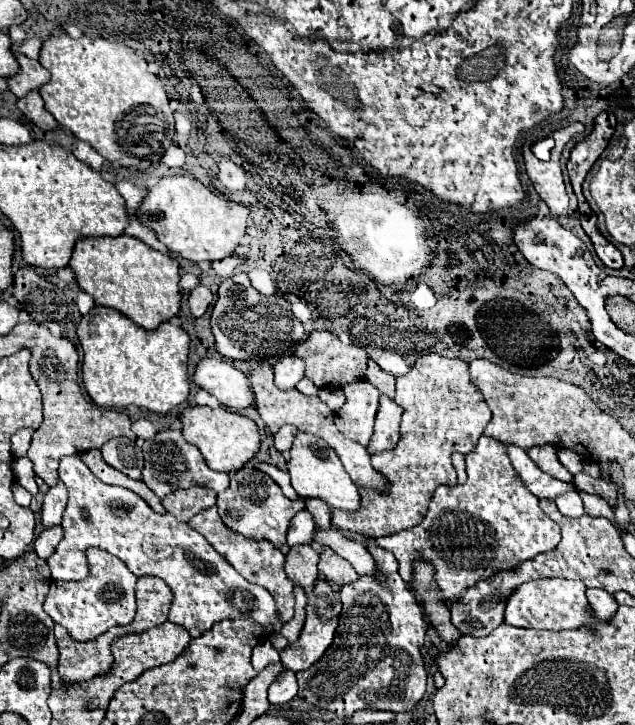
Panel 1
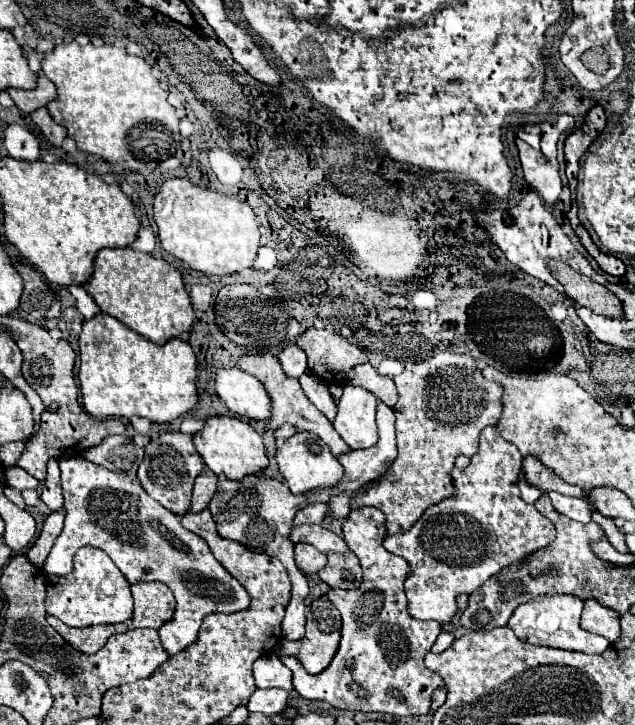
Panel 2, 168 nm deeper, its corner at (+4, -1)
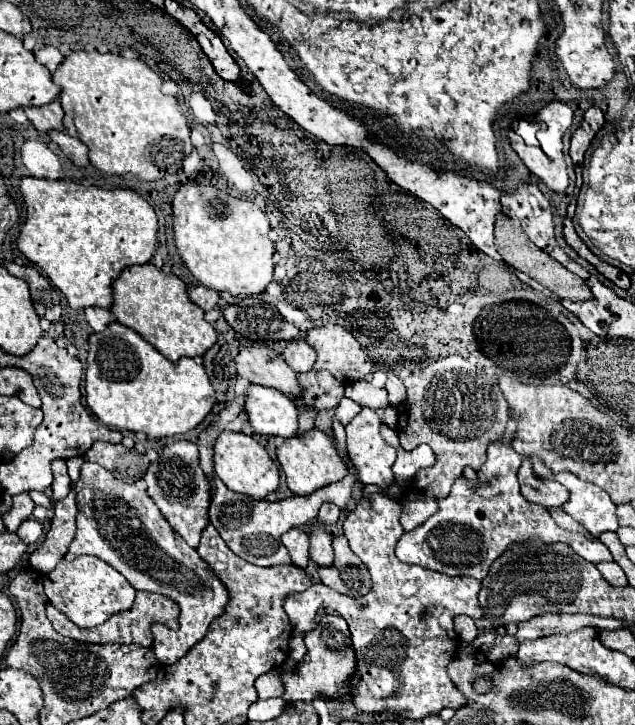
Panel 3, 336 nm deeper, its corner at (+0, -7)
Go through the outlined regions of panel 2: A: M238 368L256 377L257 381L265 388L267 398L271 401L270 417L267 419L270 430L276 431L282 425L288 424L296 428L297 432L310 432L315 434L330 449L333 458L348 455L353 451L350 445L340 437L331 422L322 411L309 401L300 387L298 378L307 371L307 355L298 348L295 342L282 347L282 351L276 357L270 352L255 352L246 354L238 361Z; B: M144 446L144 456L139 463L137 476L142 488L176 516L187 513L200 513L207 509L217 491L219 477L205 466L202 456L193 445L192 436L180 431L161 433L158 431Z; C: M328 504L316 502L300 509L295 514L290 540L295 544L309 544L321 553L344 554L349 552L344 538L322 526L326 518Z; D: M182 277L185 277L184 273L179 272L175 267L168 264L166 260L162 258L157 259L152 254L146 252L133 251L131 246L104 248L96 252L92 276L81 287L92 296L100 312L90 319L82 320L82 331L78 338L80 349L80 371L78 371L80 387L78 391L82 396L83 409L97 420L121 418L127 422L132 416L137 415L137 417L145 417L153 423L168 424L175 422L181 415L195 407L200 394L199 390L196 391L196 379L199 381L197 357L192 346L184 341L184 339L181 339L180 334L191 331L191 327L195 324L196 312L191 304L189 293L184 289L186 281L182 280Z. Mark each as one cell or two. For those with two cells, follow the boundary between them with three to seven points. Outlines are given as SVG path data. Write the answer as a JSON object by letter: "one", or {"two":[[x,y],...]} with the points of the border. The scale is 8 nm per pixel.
{"A":{"two":[[277,357],[282,372],[288,377],[297,378]]},"B":{"two":[[205,466],[194,480],[187,511]]},"C":{"two":[[320,524],[299,524],[293,526]]},"D":{"two":[[100,312],[106,312],[117,318],[157,344],[164,342],[171,336],[179,336]]}}

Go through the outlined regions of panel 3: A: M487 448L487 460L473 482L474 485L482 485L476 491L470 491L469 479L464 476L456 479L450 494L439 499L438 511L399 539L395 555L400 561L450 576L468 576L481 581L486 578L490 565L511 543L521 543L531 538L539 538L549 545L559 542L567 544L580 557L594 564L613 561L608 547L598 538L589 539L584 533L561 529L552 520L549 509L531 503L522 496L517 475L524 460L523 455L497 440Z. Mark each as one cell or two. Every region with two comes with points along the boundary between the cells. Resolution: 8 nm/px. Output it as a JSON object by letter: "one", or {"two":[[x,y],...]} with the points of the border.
{"A":"one"}

